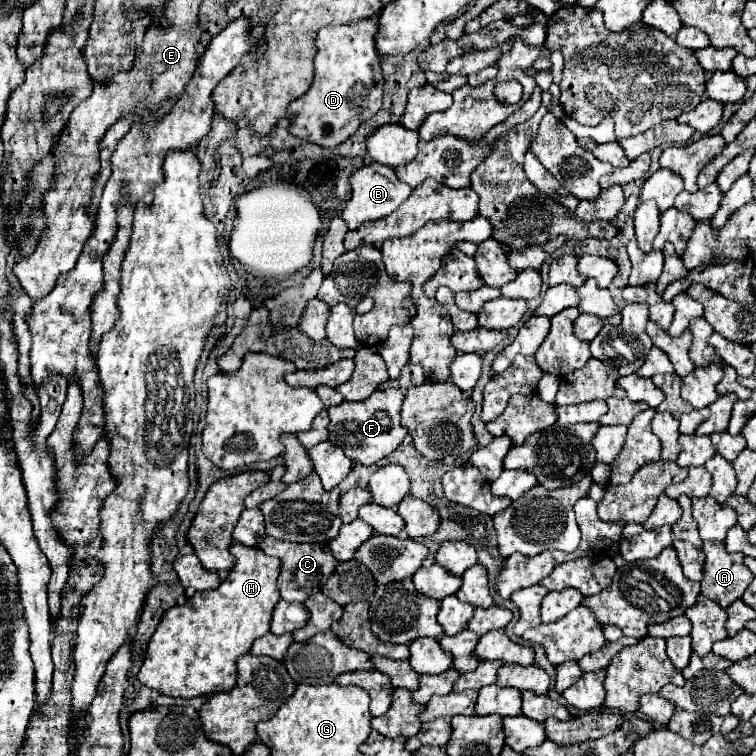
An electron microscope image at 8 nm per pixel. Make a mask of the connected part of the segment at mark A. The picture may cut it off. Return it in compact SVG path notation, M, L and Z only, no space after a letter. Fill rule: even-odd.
M706 541L702 551L706 555L702 595L726 609L742 597L754 575L744 567L744 557L740 553L728 553L724 543Z

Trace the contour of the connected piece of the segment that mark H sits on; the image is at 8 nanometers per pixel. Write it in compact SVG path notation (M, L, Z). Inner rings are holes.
M234 543L230 553L236 557L230 575L212 591L196 591L184 605L168 609L158 623L146 651L146 659L138 671L138 681L150 689L156 689L162 695L170 697L198 697L212 695L218 691L230 691L236 683L236 659L250 651L254 639L270 631L272 609L280 599L276 579L280 571L280 559L270 557L258 547L246 547Z

